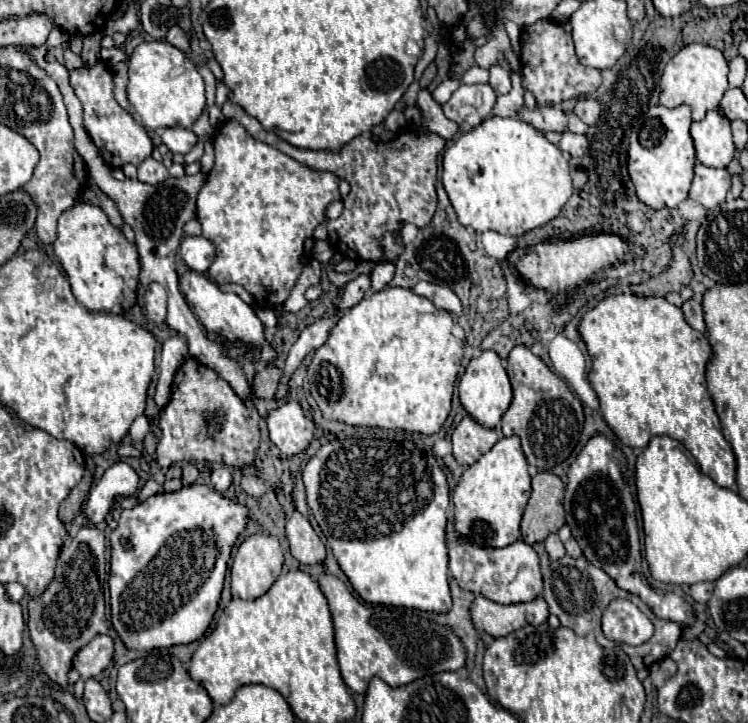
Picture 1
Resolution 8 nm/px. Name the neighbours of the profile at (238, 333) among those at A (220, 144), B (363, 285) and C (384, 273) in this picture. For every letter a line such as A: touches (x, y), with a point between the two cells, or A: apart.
A: touches (212, 280)
B: apart
C: apart

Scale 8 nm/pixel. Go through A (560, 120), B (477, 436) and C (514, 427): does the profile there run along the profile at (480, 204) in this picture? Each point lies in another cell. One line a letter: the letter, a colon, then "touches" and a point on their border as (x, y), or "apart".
A: touches (530, 124)
B: apart
C: apart

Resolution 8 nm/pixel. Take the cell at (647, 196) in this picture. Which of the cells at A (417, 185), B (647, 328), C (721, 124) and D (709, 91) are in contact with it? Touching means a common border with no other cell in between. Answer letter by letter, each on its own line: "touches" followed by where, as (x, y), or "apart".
A: apart
B: apart
C: touches (693, 142)
D: touches (676, 107)

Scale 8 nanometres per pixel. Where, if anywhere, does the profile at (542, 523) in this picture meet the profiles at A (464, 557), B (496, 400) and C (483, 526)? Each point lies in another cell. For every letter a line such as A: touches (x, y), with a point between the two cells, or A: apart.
A: touches (526, 541)
B: apart
C: touches (525, 508)

